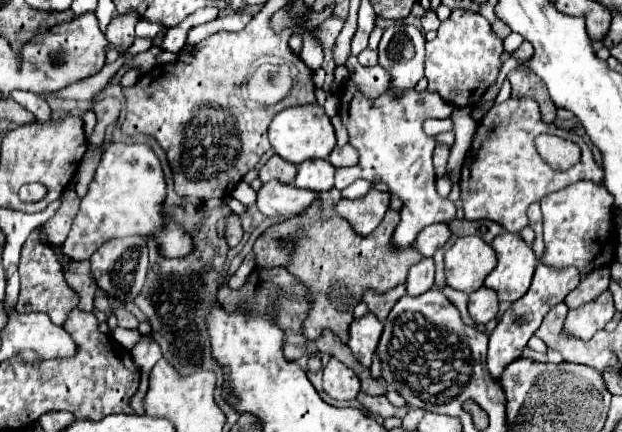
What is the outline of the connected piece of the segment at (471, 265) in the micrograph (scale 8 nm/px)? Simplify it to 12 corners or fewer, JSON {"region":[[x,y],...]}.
{"region":[[480,236],[444,254],[450,288],[472,294],[496,266]]}

